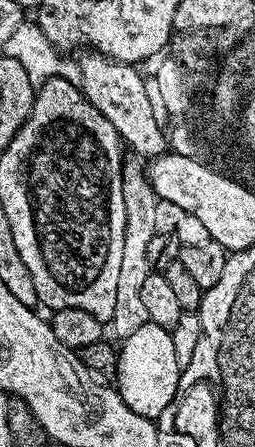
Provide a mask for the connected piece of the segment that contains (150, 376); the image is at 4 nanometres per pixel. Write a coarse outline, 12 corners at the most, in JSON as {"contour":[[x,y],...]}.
{"contour":[[145,323],[121,342],[116,390],[157,420],[179,387],[167,327]]}

